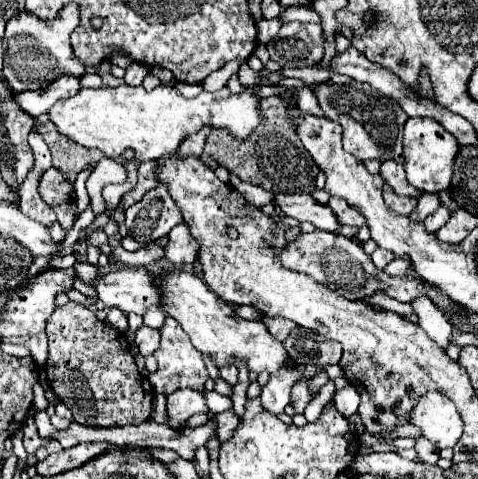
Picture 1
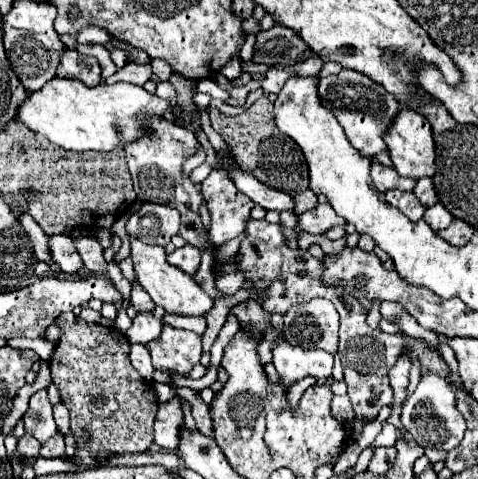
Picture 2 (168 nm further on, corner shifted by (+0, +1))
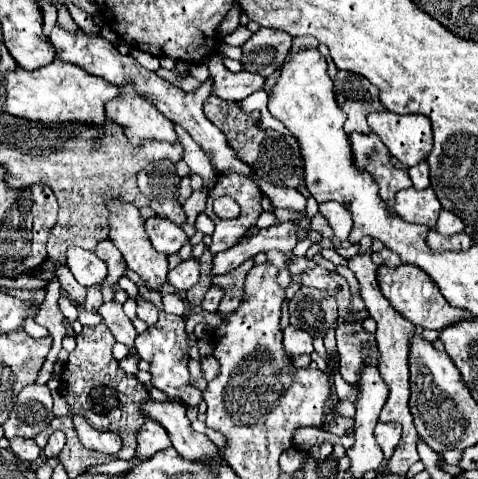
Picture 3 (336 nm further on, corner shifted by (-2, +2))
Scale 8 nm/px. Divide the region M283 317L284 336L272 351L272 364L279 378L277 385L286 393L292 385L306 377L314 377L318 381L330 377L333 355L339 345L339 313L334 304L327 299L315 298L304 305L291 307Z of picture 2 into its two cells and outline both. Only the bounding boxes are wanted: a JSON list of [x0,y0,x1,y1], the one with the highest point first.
[[283,299,339,355],[272,340,333,392]]

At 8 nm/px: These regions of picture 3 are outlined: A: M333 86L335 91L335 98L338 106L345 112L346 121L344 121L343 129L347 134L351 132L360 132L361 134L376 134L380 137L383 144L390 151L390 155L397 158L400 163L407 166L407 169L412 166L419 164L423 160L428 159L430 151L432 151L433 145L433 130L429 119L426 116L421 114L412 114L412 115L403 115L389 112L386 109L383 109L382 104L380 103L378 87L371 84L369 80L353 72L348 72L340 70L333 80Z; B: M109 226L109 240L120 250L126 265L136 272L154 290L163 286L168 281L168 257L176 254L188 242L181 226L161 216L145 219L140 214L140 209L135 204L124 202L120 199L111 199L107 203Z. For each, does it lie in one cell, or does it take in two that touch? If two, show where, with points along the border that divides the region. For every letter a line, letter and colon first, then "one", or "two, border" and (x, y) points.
A: two, border (383, 109), (371, 111), (366, 117), (367, 125), (372, 132)
B: two, border (145, 219), (144, 229), (151, 245), (166, 256)

